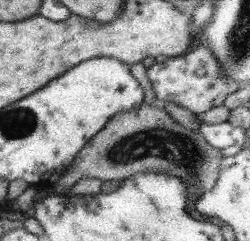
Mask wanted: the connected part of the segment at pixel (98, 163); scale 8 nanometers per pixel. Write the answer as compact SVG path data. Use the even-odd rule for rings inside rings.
M143 101L136 109L110 118L76 154L71 166L63 171L62 177L52 184L52 188L54 192L65 193L83 177L95 177L102 181L122 180L149 170L181 179L188 187L190 197L186 210L194 215L194 200L214 187L222 158L222 152L212 147L198 132L180 125L159 104L150 105Z

